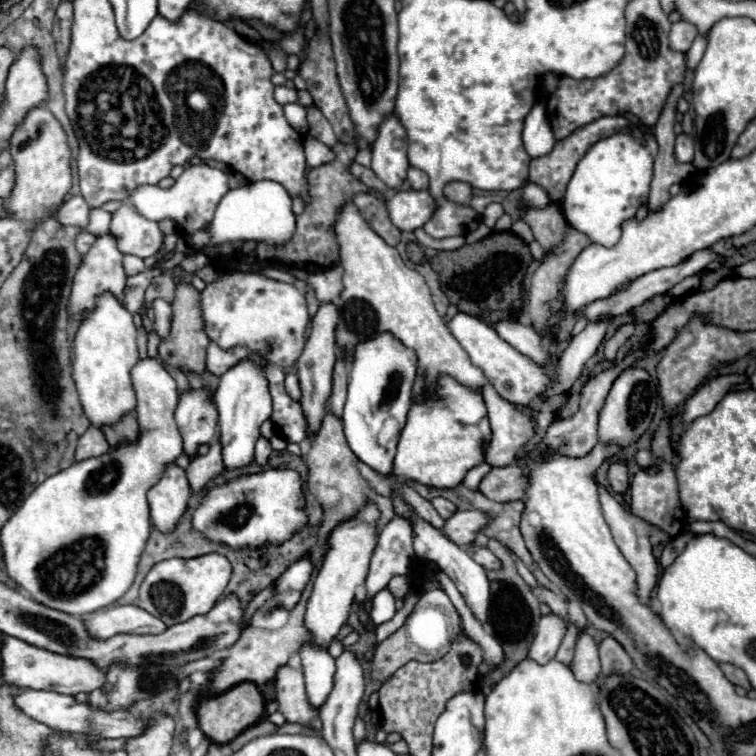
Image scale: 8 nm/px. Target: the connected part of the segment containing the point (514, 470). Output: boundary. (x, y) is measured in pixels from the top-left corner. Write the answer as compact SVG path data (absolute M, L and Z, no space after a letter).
M524 462L512 464L508 468L492 468L482 478L478 490L494 502L522 500L524 498L524 488L526 488L522 468L524 468Z

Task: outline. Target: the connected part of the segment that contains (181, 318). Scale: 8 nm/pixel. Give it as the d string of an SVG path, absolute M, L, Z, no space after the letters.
M178 284L176 286L176 300L172 304L174 316L172 316L172 330L166 340L160 342L158 354L162 362L182 370L182 372L196 372L204 374L206 372L206 344L210 344L206 332L204 332L204 322L200 314L200 292L194 290L192 286Z

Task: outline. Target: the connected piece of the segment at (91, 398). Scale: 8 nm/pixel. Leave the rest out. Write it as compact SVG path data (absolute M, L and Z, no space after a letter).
M108 292L98 298L98 306L78 326L72 342L72 378L78 390L82 410L92 426L112 426L126 414L134 412L136 398L130 370L138 364L136 326L132 314Z

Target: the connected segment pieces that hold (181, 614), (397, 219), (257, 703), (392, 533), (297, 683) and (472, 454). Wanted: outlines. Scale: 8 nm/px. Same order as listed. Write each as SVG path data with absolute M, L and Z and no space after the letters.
M206 554L190 560L184 560L184 558L162 560L154 564L154 568L144 578L140 586L138 606L150 612L152 616L158 616L166 626L186 622L194 616L210 612L210 608L222 596L230 580L230 574L232 574L230 562L222 554Z
M400 190L396 196L392 196L388 202L388 214L390 220L400 230L416 230L422 228L430 216L436 212L436 200L428 190Z
M242 682L224 694L208 696L198 704L198 722L202 732L212 738L216 744L228 744L232 738L236 738L240 732L244 732L248 726L256 724L264 716L264 700L258 692L258 688L252 682Z
M394 516L378 534L378 546L366 576L366 598L374 598L396 574L410 574L414 558L412 526L406 518Z
M282 666L276 674L276 700L278 710L284 714L286 722L300 724L304 728L312 728L312 720L320 714L314 712L314 708L310 708L310 702L306 700L302 672L290 666Z
M442 376L440 378L440 388L434 392L434 396L418 400L410 412L408 412L408 422L400 434L398 442L398 452L394 458L394 476L404 476L412 478L416 482L422 482L426 486L434 488L454 488L456 484L462 482L464 474L484 462L484 442L490 438L490 426L488 426L488 416L486 416L486 406L480 396L480 392L474 392L456 380Z

